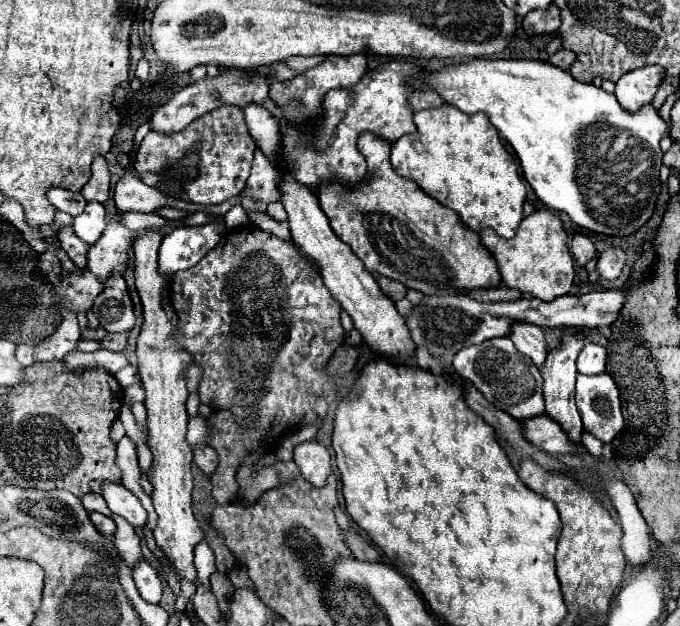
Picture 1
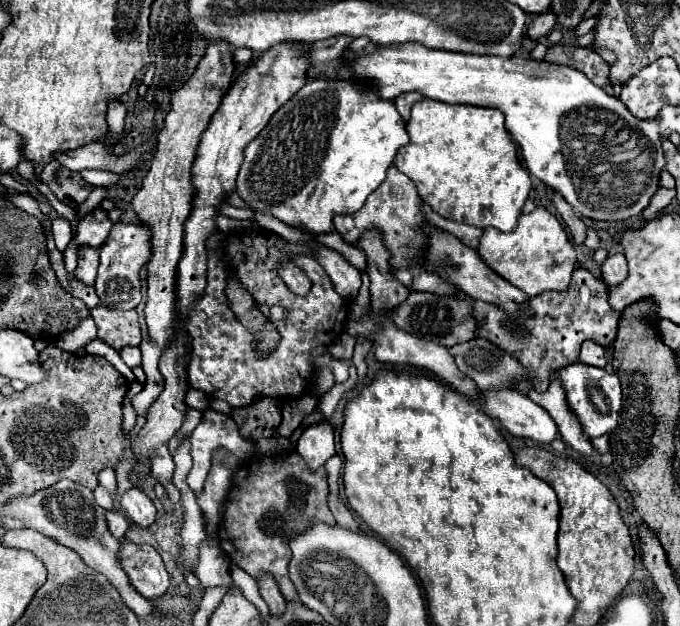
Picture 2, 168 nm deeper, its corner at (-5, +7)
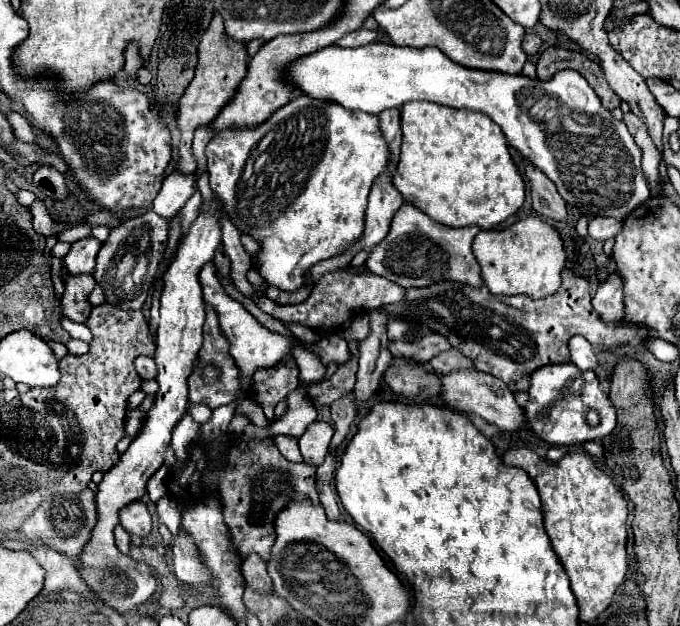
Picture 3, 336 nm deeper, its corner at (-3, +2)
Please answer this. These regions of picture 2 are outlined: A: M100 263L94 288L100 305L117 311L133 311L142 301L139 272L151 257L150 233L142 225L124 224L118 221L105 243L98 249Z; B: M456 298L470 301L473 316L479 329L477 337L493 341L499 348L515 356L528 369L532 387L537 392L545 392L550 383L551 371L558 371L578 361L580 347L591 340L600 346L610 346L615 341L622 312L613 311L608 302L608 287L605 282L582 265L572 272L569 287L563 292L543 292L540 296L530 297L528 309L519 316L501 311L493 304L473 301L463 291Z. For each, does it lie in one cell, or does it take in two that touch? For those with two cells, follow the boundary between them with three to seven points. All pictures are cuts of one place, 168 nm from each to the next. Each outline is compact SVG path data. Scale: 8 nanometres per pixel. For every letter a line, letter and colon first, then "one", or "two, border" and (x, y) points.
A: one
B: one

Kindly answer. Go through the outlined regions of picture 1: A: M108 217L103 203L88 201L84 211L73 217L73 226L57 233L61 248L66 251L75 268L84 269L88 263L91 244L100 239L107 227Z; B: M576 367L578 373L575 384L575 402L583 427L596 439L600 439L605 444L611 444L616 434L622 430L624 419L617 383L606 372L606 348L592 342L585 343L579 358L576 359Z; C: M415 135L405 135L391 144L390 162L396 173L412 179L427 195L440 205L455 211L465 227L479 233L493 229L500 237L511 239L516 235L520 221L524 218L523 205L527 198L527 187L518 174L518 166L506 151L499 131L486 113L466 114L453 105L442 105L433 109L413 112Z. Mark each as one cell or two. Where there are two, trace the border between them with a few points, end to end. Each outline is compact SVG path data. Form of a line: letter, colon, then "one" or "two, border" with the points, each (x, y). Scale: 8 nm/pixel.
A: two, border (73, 226), (73, 230), (85, 242), (90, 244)
B: two, border (605, 372), (591, 375), (578, 373)
C: one

